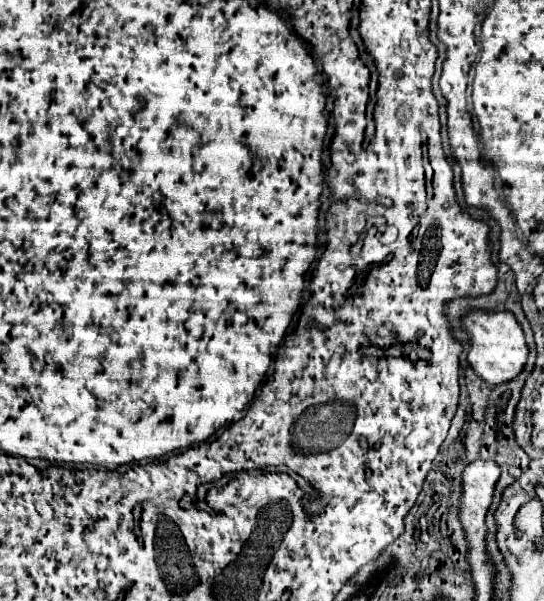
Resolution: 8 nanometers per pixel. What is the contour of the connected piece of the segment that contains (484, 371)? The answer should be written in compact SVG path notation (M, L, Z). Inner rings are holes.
M471 309L461 317L463 331L471 341L471 351L467 355L473 371L489 385L499 385L511 381L527 361L527 343L523 331L511 311L485 311Z

